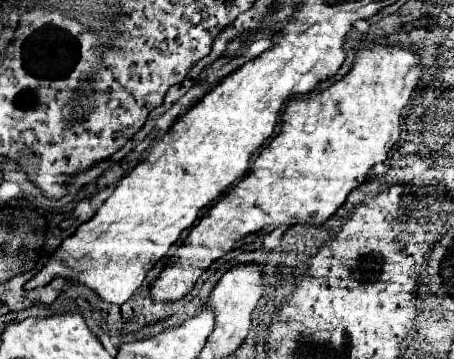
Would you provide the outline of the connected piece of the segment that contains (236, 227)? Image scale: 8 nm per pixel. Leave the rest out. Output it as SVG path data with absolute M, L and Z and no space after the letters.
M371 46L361 48L355 56L351 72L331 84L317 96L305 98L301 102L287 102L281 114L281 132L267 148L261 150L251 170L219 198L207 214L191 228L187 240L169 258L161 276L151 286L153 302L177 302L187 292L193 290L199 276L211 266L211 262L223 258L227 252L241 248L241 240L253 232L273 232L277 228L289 226L321 226L327 222L337 208L345 202L347 194L365 182L371 166L385 162L389 150L401 134L401 110L409 102L423 68L419 66L419 56L413 50L391 48L391 46Z

